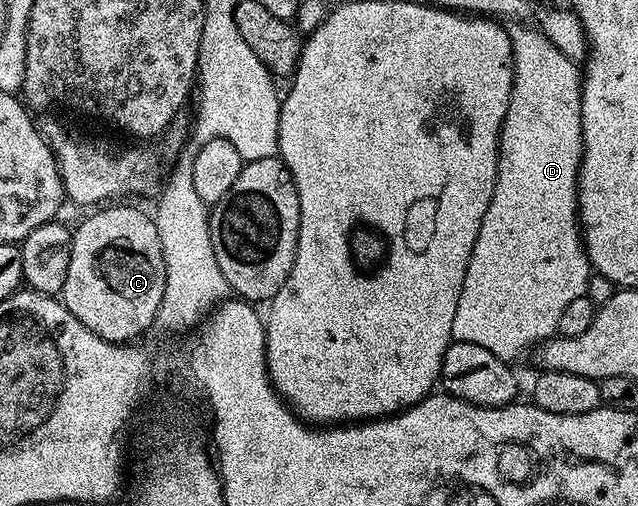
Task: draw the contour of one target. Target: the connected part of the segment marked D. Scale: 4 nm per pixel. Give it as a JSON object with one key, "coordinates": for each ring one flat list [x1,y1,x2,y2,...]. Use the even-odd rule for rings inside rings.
{"coordinates":[[515,25,509,31,511,52,513,53,513,85,509,97,509,109,499,134,499,172,493,189,493,197,489,201,489,209,485,209,485,217,481,221,481,233,477,233,477,241,473,245,473,253,469,257,469,269,465,269,465,281,461,285,461,297,457,301,457,313,453,313,453,329,451,338,456,343,472,343,481,345,481,349,489,349,497,357,515,361,522,351,534,348,558,332,561,312,577,297,587,294,589,277,593,274,591,262,587,259,587,250,583,247,583,237,579,230,579,166,583,156,583,138,581,137,581,89,583,75,576,60,565,57,549,37,545,37,531,25]]}

